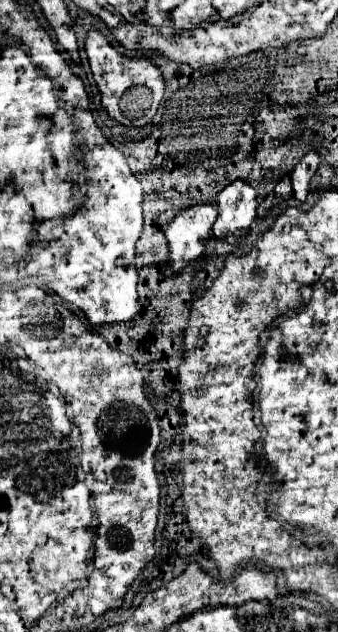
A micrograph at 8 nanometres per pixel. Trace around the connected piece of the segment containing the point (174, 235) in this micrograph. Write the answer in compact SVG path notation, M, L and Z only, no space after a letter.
M198 205L180 211L166 229L168 241L168 269L166 277L178 275L184 267L204 257L206 241L212 239L212 225L216 221L216 207Z

